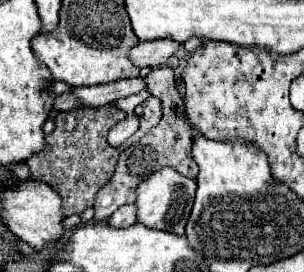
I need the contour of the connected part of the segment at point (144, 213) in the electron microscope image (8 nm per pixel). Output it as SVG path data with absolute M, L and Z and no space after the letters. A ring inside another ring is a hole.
M166 166L154 172L150 178L146 178L136 192L136 206L138 206L138 222L148 228L168 230L174 234L182 234L188 222L188 216L192 212L196 194L196 180L182 176L178 170Z

